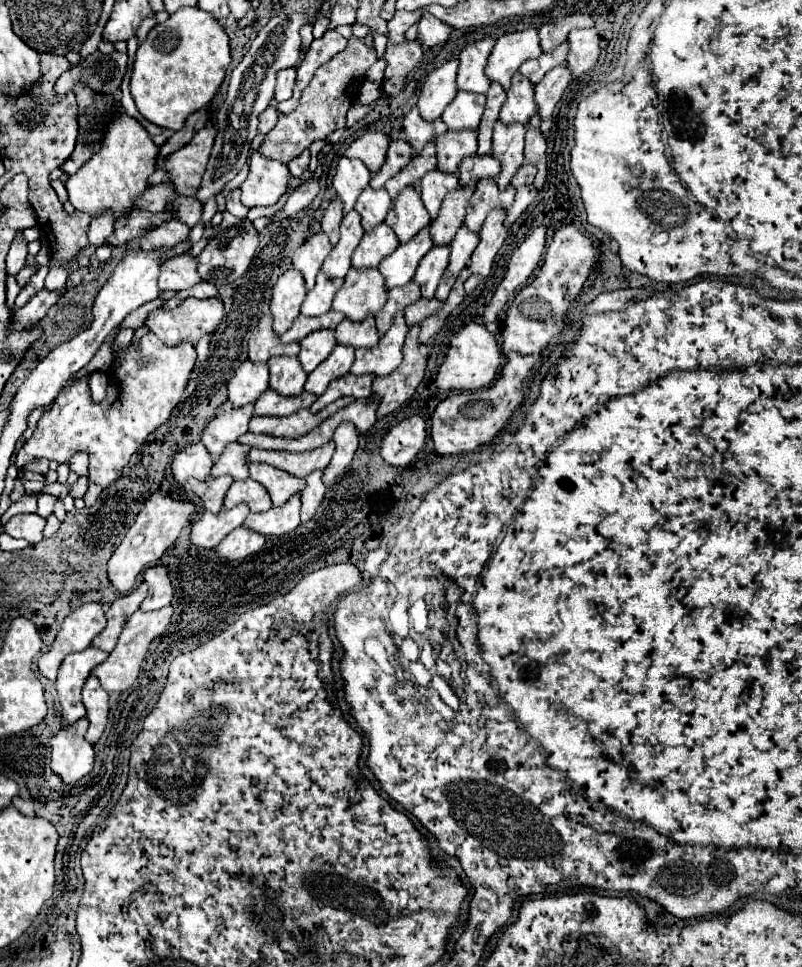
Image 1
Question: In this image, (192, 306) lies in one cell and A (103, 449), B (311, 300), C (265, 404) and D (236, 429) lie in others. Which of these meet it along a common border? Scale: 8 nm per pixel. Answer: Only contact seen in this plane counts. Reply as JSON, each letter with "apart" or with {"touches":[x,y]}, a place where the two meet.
{"A":{"touches":[167,344]},"B":"apart","C":"apart","D":"apart"}

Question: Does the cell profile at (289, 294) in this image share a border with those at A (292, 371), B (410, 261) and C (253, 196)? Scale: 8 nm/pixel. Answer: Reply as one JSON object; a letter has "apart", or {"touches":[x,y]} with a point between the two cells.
{"A":"apart","B":"apart","C":"apart"}

